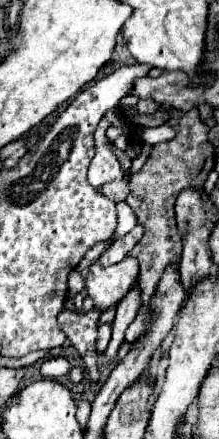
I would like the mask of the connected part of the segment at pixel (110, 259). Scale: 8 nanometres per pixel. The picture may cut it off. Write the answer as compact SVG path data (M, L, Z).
M137 224L129 234L125 234L123 238L119 238L119 240L115 240L103 254L101 254L101 258L97 260L101 266L111 266L111 264L117 264L117 262L121 262L127 254L129 254L129 250L141 240L141 236L143 236L143 228L141 228L141 224Z

